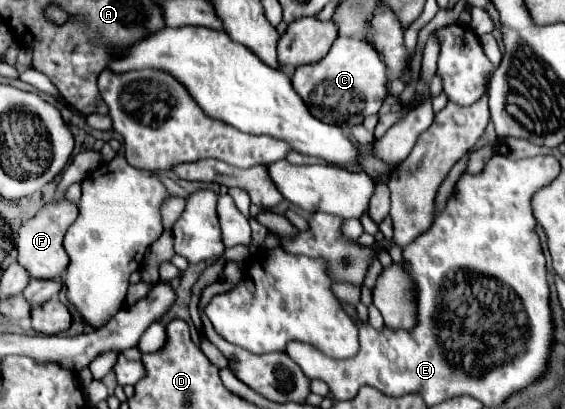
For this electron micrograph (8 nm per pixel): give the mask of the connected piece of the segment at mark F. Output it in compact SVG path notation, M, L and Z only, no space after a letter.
M59 200L55 204L51 204L49 208L41 210L39 214L35 214L31 220L27 220L21 230L19 230L19 238L17 238L17 250L19 250L19 264L23 268L27 268L27 274L31 278L37 280L51 280L57 278L65 272L69 258L63 250L63 236L67 232L67 228L75 222L77 218L77 206L67 202L67 200Z

